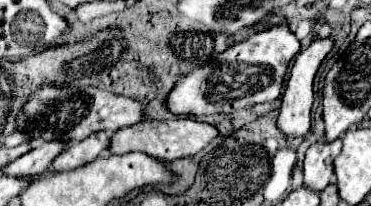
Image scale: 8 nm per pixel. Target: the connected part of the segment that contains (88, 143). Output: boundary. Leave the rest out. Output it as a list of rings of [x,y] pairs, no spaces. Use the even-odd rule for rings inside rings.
[[[106,132],[90,134],[82,142],[72,142],[66,150],[62,150],[62,154],[58,154],[58,158],[54,158],[50,170],[68,172],[78,166],[84,166],[84,164],[96,160],[98,156],[102,156],[108,150],[108,146],[110,146],[110,134],[106,134]]]

